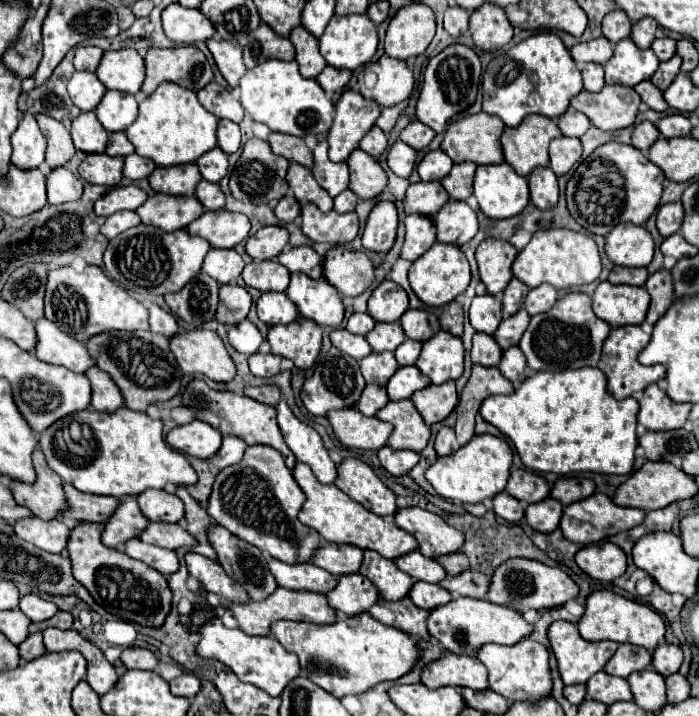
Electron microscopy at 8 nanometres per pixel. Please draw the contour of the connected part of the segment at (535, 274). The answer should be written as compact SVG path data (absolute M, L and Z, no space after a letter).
M552 228L552 230L538 230L534 232L532 240L524 250L518 252L512 272L520 278L526 286L536 288L544 282L552 284L554 288L570 288L580 284L590 284L600 276L600 254L596 242L588 234L572 232L568 228Z

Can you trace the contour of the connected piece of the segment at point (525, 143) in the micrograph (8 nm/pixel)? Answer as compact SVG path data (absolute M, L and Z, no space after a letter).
M530 114L516 128L506 128L500 142L506 162L520 174L528 176L538 166L548 166L548 144L562 132L554 120Z

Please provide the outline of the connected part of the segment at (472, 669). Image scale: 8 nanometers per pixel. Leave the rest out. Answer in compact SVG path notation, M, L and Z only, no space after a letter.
M446 652L438 660L432 660L422 668L422 684L428 688L440 686L468 686L472 690L488 688L486 668L478 662L476 656L468 658L466 654Z

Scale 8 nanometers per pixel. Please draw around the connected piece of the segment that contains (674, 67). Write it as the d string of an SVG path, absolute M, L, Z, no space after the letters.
M676 54L674 58L666 60L666 62L660 62L656 74L652 76L652 84L658 86L658 88L664 92L664 90L670 86L670 82L678 76L678 72L680 72L680 64L682 64L682 58L680 58L678 54Z

